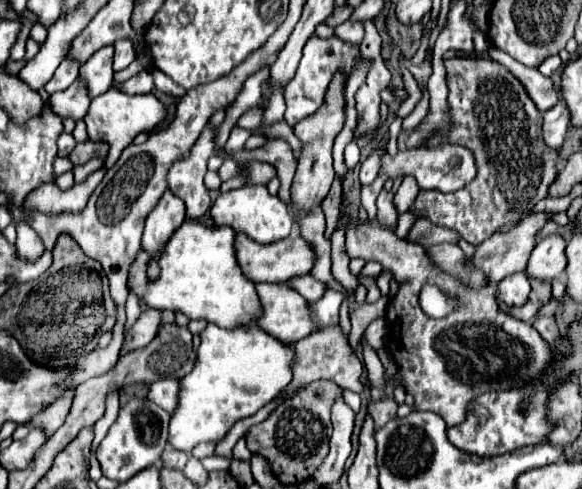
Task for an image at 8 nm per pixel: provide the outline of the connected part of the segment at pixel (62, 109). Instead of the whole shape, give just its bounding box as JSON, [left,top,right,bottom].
[51,78,91,120]

